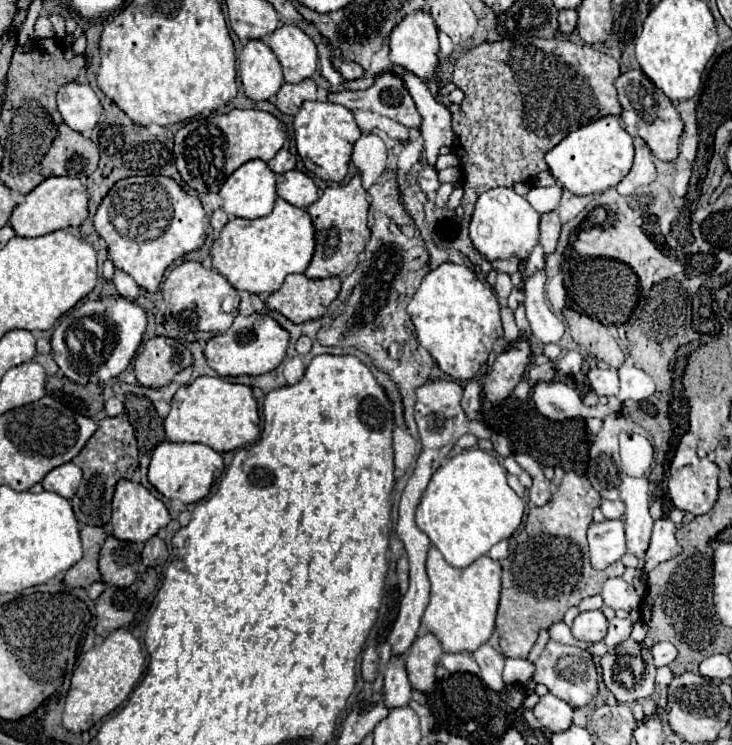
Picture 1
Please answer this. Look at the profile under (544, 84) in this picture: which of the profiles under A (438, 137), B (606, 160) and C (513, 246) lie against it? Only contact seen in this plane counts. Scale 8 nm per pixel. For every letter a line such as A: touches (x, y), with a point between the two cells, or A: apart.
A: touches (452, 130)
B: touches (574, 131)
C: touches (486, 191)

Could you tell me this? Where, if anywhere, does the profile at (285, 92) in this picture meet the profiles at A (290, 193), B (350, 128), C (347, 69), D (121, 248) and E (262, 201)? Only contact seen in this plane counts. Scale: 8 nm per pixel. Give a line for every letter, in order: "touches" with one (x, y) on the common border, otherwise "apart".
A: apart
B: touches (301, 105)
C: apart
D: apart
E: apart

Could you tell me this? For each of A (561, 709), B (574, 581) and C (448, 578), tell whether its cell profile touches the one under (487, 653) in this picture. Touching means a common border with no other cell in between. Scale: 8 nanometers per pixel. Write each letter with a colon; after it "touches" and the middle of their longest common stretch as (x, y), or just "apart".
A: apart
B: touches (500, 652)
C: touches (479, 646)

